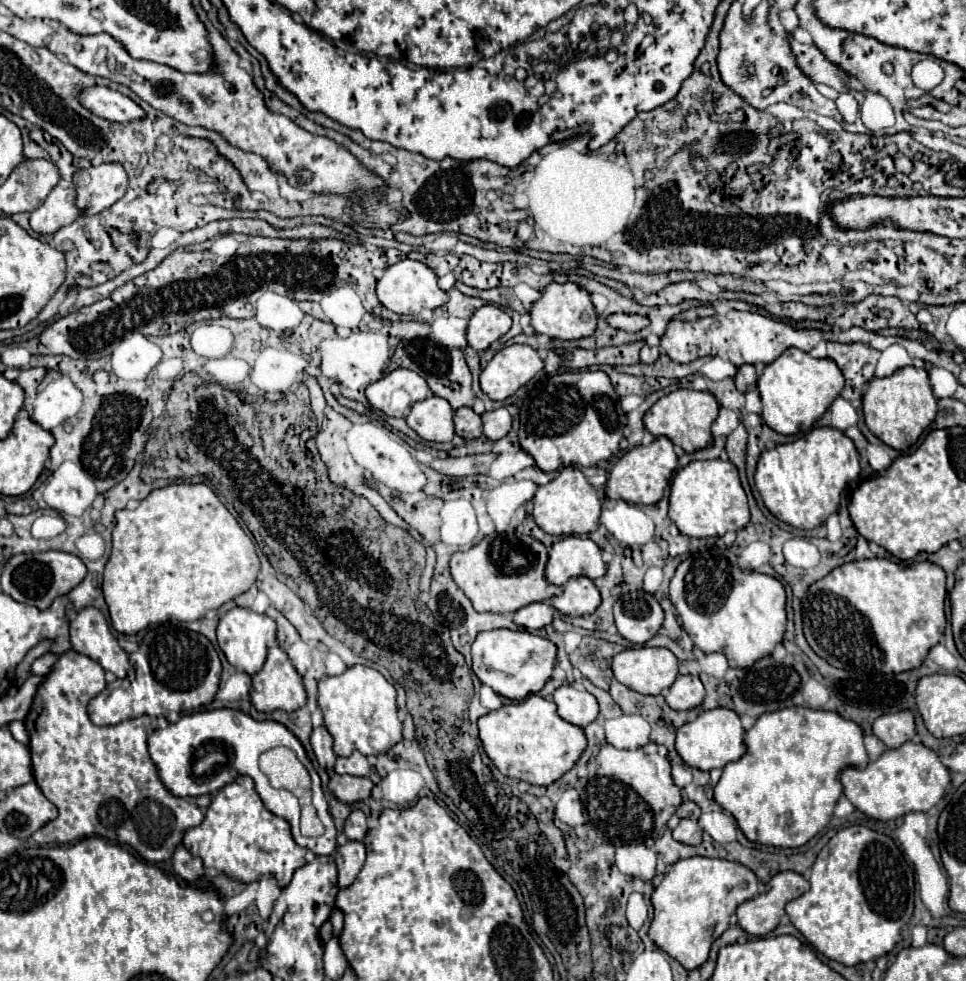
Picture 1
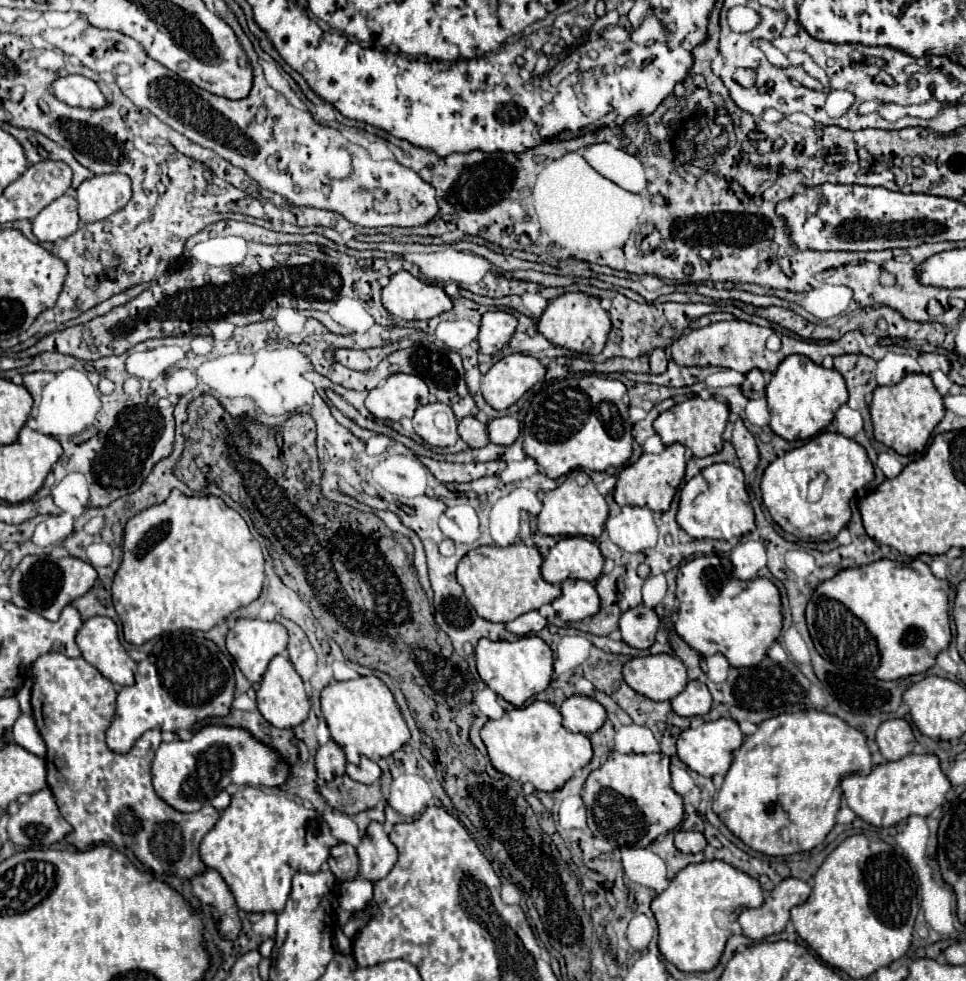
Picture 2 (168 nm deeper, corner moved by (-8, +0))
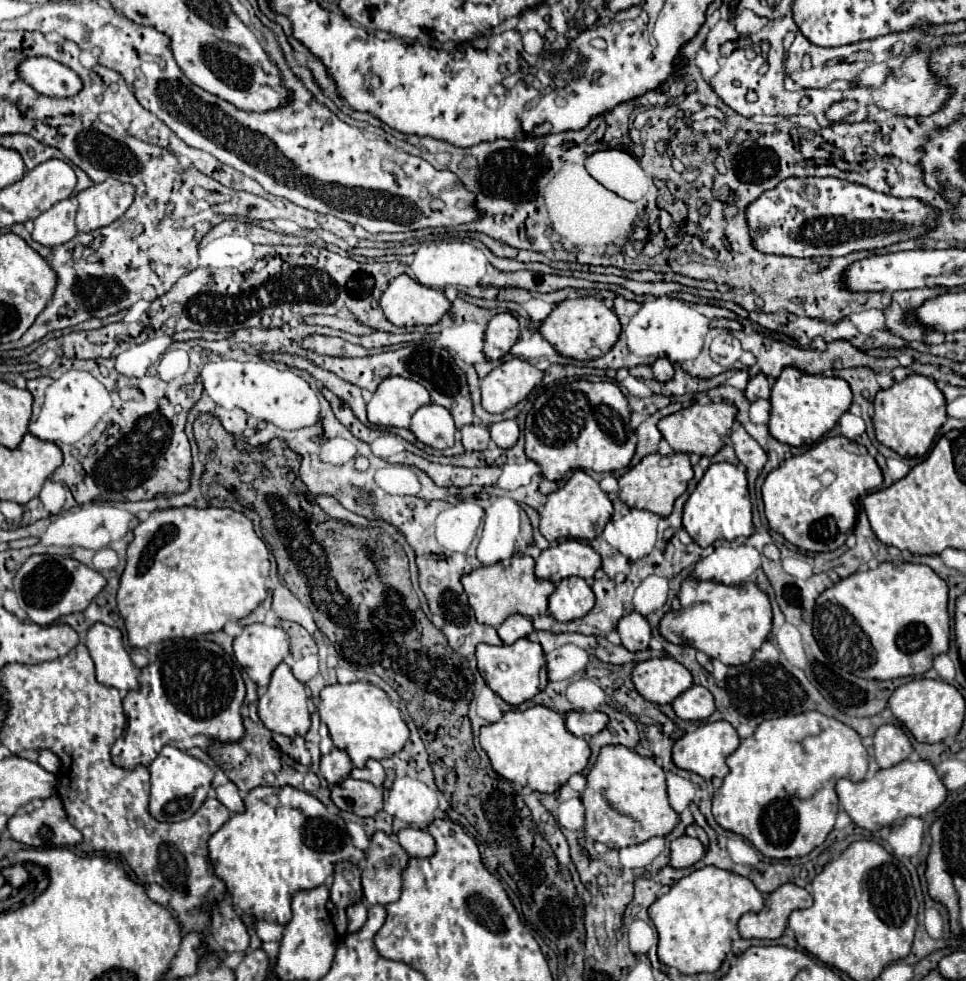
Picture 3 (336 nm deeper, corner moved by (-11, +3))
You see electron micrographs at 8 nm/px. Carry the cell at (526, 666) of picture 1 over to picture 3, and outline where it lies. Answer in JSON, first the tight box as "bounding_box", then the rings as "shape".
{"bounding_box":[477,639,547,707],"shape":[[[517,639],[513,645],[479,645],[477,647],[477,669],[485,683],[509,705],[517,707],[529,699],[533,699],[547,685],[547,663],[539,643],[531,643],[529,639]]]}

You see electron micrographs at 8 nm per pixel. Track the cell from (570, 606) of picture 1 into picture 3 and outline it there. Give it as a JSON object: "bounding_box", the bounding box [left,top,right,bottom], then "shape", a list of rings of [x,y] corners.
{"bounding_box":[549,577,595,621],"shape":[[[581,577],[563,579],[549,597],[549,613],[557,621],[575,621],[591,611],[595,595]]]}

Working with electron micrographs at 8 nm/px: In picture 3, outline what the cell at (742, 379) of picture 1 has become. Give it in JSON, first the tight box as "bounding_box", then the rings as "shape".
{"bounding_box":[745,373,771,403],"shape":[[[763,373],[749,379],[749,385],[745,389],[745,397],[751,403],[757,401],[757,399],[769,399],[769,395],[771,395],[771,385],[767,383],[767,377]]]}

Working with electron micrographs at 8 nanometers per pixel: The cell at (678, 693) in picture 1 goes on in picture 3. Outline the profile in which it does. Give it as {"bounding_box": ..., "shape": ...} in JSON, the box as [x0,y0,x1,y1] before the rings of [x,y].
{"bounding_box":[673,685,715,721],"shape":[[[693,685],[673,701],[673,711],[683,721],[703,721],[715,711],[713,695],[705,687]]]}

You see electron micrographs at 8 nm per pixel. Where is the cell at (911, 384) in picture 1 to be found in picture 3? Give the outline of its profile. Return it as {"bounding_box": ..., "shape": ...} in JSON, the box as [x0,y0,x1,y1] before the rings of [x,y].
{"bounding_box":[875,373,947,457],"shape":[[[911,373],[903,381],[893,383],[875,397],[875,435],[879,443],[893,449],[901,457],[923,457],[933,445],[933,439],[941,425],[947,421],[945,397],[933,379]]]}

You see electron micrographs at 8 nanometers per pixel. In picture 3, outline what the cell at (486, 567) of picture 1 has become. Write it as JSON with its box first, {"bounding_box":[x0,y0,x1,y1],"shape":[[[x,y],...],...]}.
{"bounding_box":[461,555,555,627],"shape":[[[513,555],[505,561],[499,561],[489,567],[479,567],[473,573],[465,575],[461,579],[465,593],[469,597],[469,605],[475,611],[475,617],[479,623],[499,627],[509,615],[527,615],[535,617],[547,611],[547,599],[555,591],[555,585],[551,581],[539,579],[533,573],[535,561],[529,555]]]}

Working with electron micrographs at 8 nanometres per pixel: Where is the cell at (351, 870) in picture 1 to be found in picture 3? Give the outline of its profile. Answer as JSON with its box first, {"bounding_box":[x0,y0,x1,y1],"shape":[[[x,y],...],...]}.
{"bounding_box":[347,901,367,933],"shape":[[[359,901],[347,909],[347,921],[349,921],[347,933],[355,933],[355,931],[359,931],[359,927],[363,927],[363,923],[367,921],[367,907],[363,905],[363,901]]]}

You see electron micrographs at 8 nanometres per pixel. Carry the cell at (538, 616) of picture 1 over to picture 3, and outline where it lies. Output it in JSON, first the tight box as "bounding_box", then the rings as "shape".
{"bounding_box":[497,615,533,645],"shape":[[[511,615],[497,627],[497,635],[505,645],[515,643],[519,637],[527,637],[531,631],[533,631],[533,623],[529,617],[523,615]]]}

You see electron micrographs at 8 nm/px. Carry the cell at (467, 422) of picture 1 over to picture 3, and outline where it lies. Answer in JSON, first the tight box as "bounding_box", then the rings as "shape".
{"bounding_box":[461,425,491,451],"shape":[[[467,425],[461,429],[461,435],[463,435],[463,447],[467,451],[485,451],[491,437],[489,437],[489,429],[485,425]]]}

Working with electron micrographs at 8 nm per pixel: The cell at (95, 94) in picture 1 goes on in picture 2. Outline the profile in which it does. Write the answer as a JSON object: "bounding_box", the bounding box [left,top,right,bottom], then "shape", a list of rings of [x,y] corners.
{"bounding_box":[52,74,108,110],"shape":[[[68,74],[68,76],[58,78],[52,84],[52,90],[58,100],[62,100],[70,106],[90,108],[90,110],[108,106],[108,100],[104,98],[104,92],[100,90],[100,86],[94,80],[88,80],[78,74]]]}

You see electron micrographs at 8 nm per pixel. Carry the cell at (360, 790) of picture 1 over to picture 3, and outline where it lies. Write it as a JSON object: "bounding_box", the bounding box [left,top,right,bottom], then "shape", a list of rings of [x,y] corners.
{"bounding_box":[331,779,383,817],"shape":[[[343,779],[331,791],[331,801],[341,809],[359,817],[373,817],[383,809],[383,791],[367,781]]]}

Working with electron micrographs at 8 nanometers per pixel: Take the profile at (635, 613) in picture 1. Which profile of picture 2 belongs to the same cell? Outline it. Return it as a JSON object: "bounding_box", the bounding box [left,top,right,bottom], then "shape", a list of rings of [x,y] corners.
{"bounding_box":[620,606,660,648],"shape":[[[636,606],[632,610],[626,610],[620,616],[620,632],[622,640],[632,648],[650,648],[656,640],[656,632],[660,628],[660,618],[654,608],[650,606]]]}

